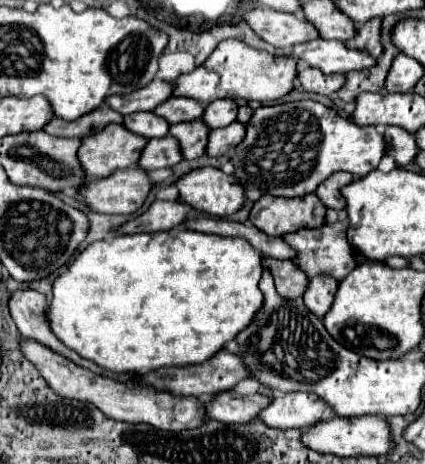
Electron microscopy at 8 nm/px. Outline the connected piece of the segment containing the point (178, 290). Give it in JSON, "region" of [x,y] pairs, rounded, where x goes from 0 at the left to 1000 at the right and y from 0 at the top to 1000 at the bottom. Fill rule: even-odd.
{"region":[[[398,494],[384,502],[332,502],[332,506],[271,506],[261,519],[224,519],[209,532],[200,532],[176,563],[125,606],[120,623],[120,644],[106,662],[106,688],[115,696],[115,709],[125,722],[167,756],[181,765],[219,778],[247,800],[271,800],[275,804],[346,804],[365,800],[374,791],[402,791],[402,787],[454,787],[454,782],[478,782],[492,769],[501,769],[511,756],[525,752],[525,744],[553,722],[581,705],[605,675],[605,666],[619,653],[619,636],[609,627],[609,597],[614,597],[614,545],[595,537],[576,515],[548,515],[548,511],[515,511],[515,506],[482,506],[482,502],[459,502],[445,494]]]}

